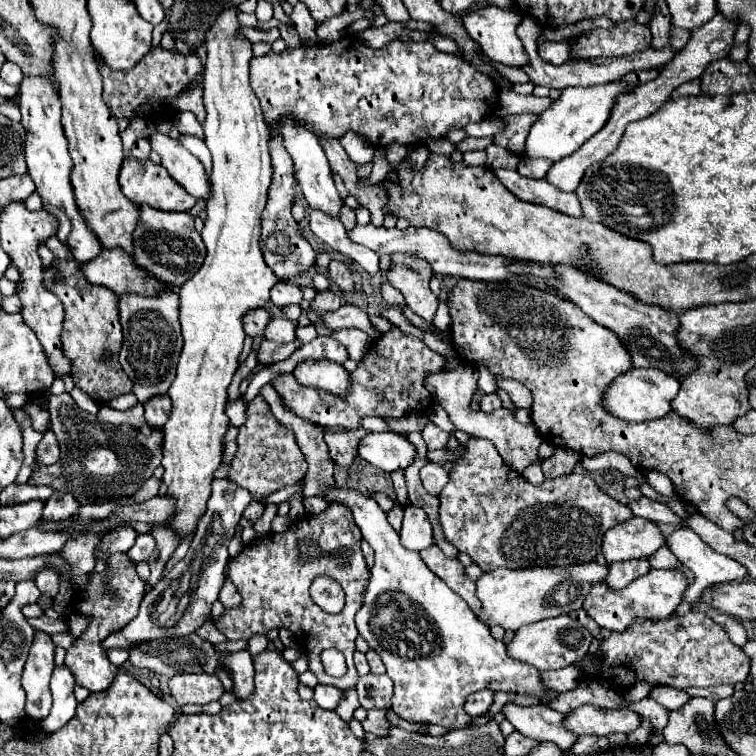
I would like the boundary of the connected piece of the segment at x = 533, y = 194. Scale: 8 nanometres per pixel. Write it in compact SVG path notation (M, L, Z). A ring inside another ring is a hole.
M505 168L495 170L495 176L507 186L511 194L515 194L523 202L541 204L541 206L547 206L551 210L557 210L575 218L581 216L579 200L575 198L575 194L559 190L545 178L539 178L539 180L527 178L527 176L521 176L517 170L505 170Z

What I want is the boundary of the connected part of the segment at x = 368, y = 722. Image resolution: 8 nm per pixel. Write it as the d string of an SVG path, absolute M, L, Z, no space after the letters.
M371 710L367 712L367 718L363 720L363 730L373 732L377 736L387 736L389 734L389 720L387 720L387 710Z

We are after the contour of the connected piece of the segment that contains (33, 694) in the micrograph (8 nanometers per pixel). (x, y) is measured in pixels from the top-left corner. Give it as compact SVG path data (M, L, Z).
M37 632L33 646L29 650L29 658L25 662L23 670L23 690L27 692L27 716L35 720L47 718L51 710L51 690L49 690L49 678L53 674L53 652L55 644L51 642L51 636L45 632Z

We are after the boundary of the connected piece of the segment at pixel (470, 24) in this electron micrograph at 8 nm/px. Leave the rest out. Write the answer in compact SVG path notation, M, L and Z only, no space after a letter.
M513 6L511 10L507 8L485 8L485 10L477 10L477 12L469 12L463 16L463 26L469 32L471 38L475 38L475 42L479 42L481 50L495 62L501 62L505 66L513 66L513 68L523 68L529 62L527 52L523 50L521 40L517 38L515 30L523 20L523 12L517 10L517 6Z

